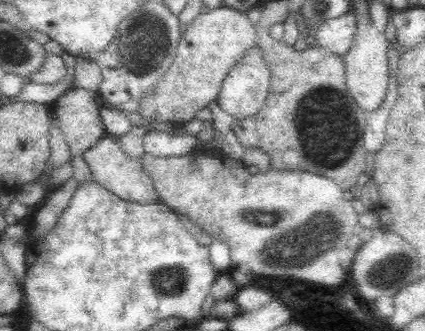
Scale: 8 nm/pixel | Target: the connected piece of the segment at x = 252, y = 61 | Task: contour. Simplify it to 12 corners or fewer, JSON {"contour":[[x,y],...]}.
{"contour":[[254,45],[228,71],[215,101],[236,120],[268,97],[269,64]]}

